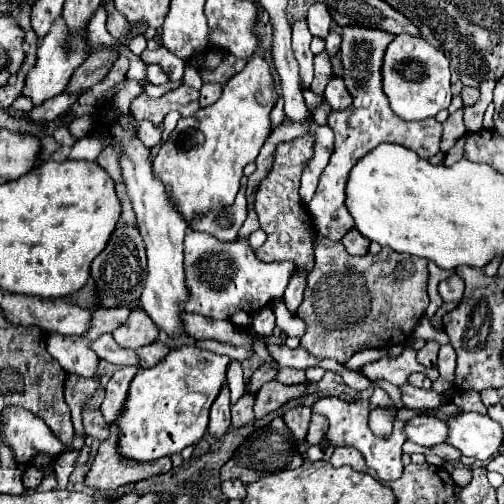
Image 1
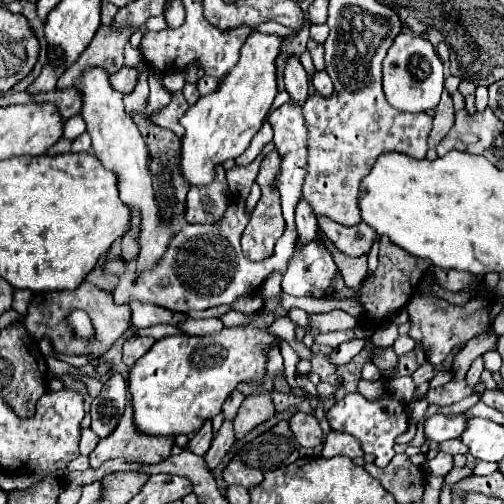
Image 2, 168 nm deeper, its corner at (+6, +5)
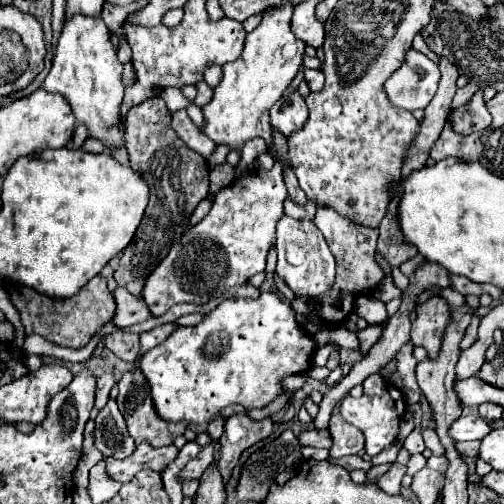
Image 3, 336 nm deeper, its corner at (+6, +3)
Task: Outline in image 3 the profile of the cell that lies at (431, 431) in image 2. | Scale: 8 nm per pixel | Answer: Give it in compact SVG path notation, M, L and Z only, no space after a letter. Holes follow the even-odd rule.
M462 415L450 427L450 437L454 437L456 441L474 441L474 439L484 439L484 433L490 433L490 429L492 425L482 417Z

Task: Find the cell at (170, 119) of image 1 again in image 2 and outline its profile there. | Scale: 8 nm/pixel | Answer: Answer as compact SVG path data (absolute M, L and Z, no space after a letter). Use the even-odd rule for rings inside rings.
M88 69L82 73L82 77L76 81L76 87L82 93L84 107L82 117L88 125L88 133L92 137L92 153L102 161L106 169L110 169L118 179L118 191L120 199L132 209L140 213L140 233L138 233L138 245L140 255L136 257L138 275L152 269L168 251L168 243L174 237L174 225L172 221L164 219L160 213L160 207L156 203L156 193L152 187L152 175L148 171L148 145L144 143L136 123L132 117L126 115L122 93L114 91L108 83L108 73L104 69Z

